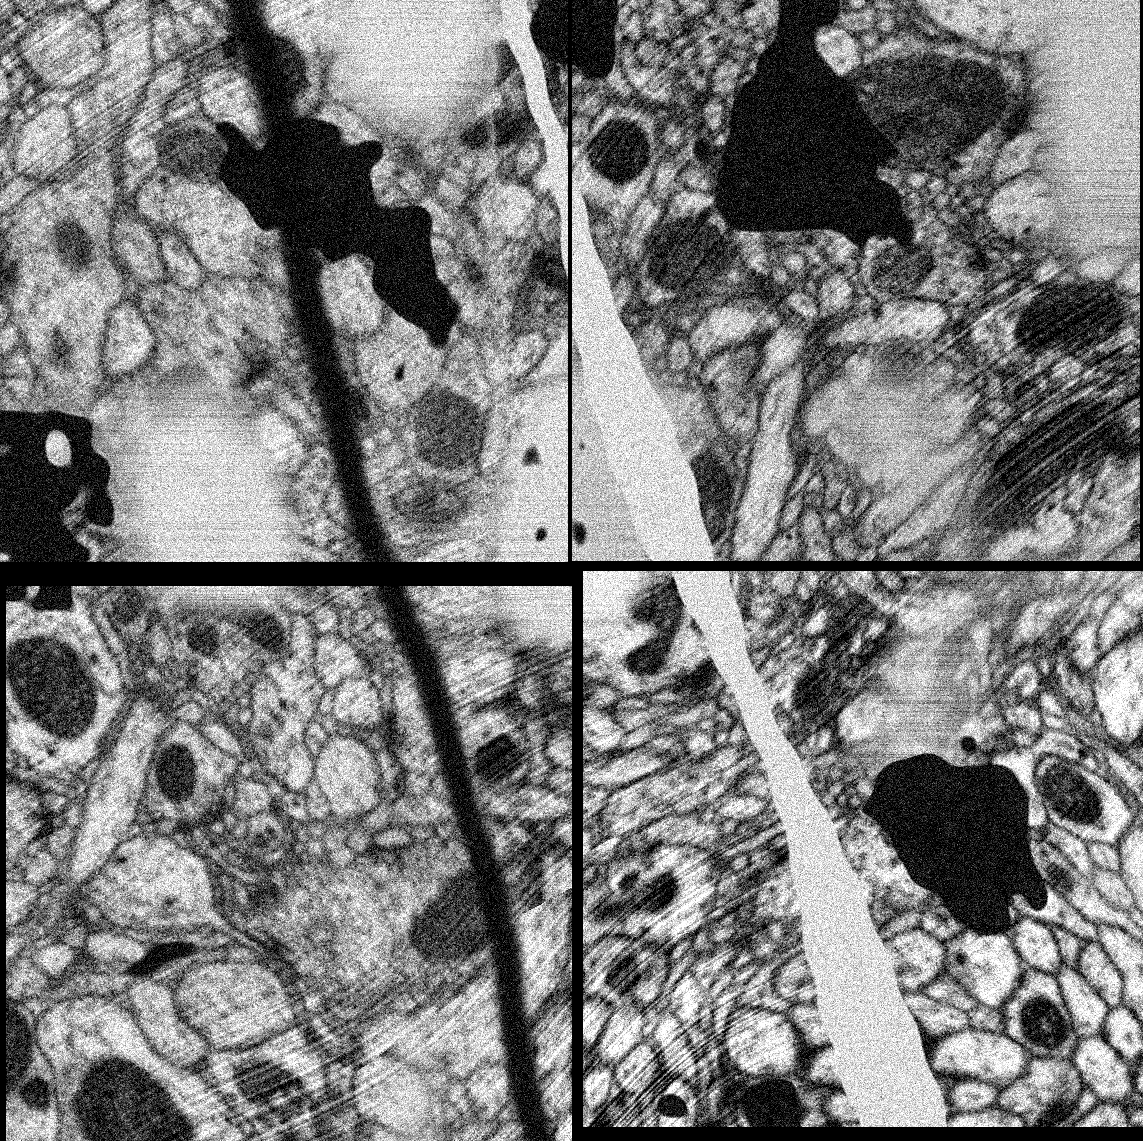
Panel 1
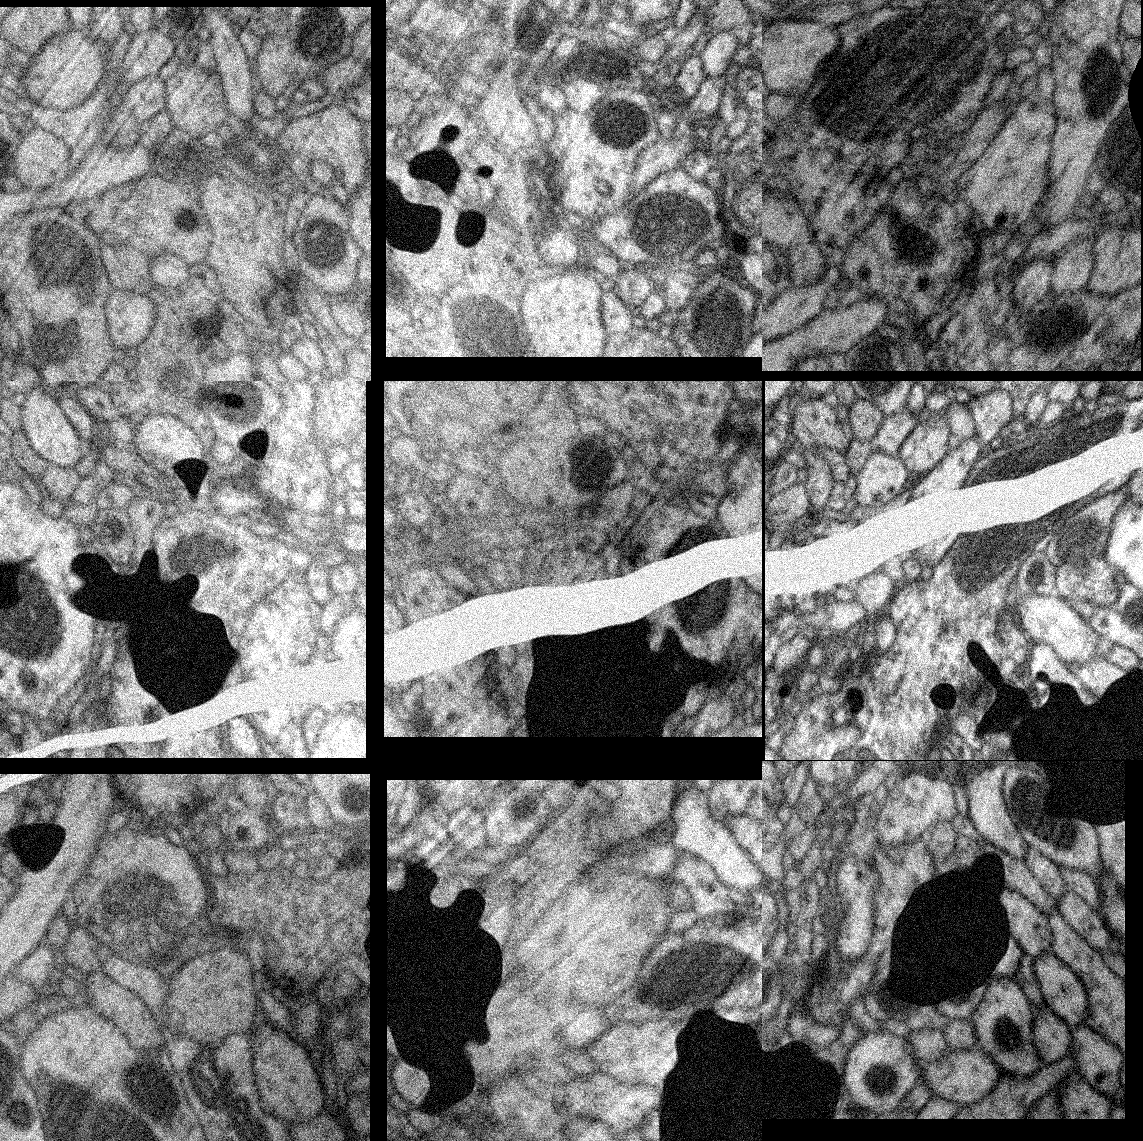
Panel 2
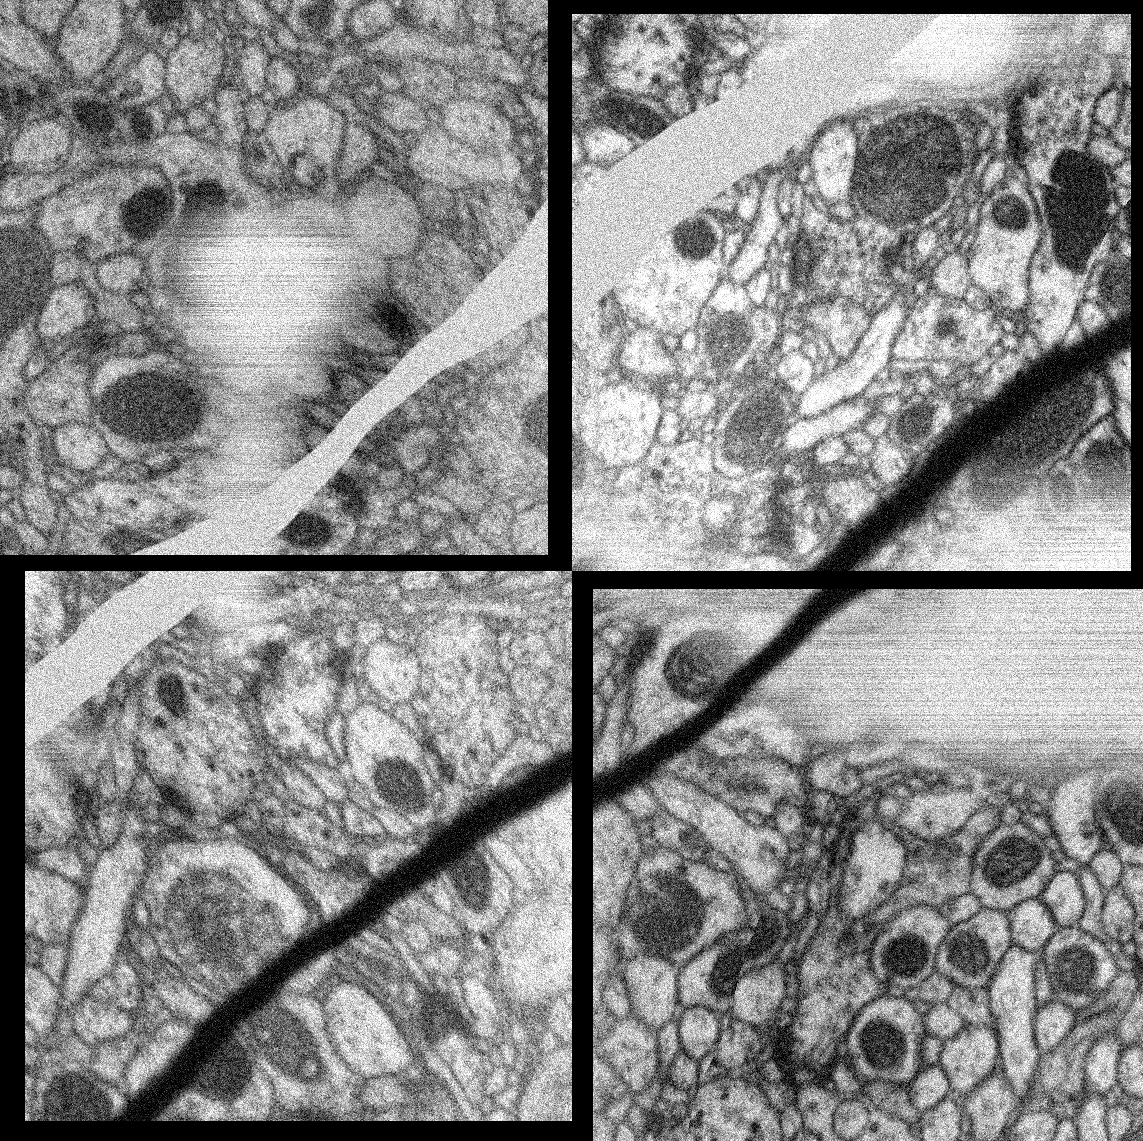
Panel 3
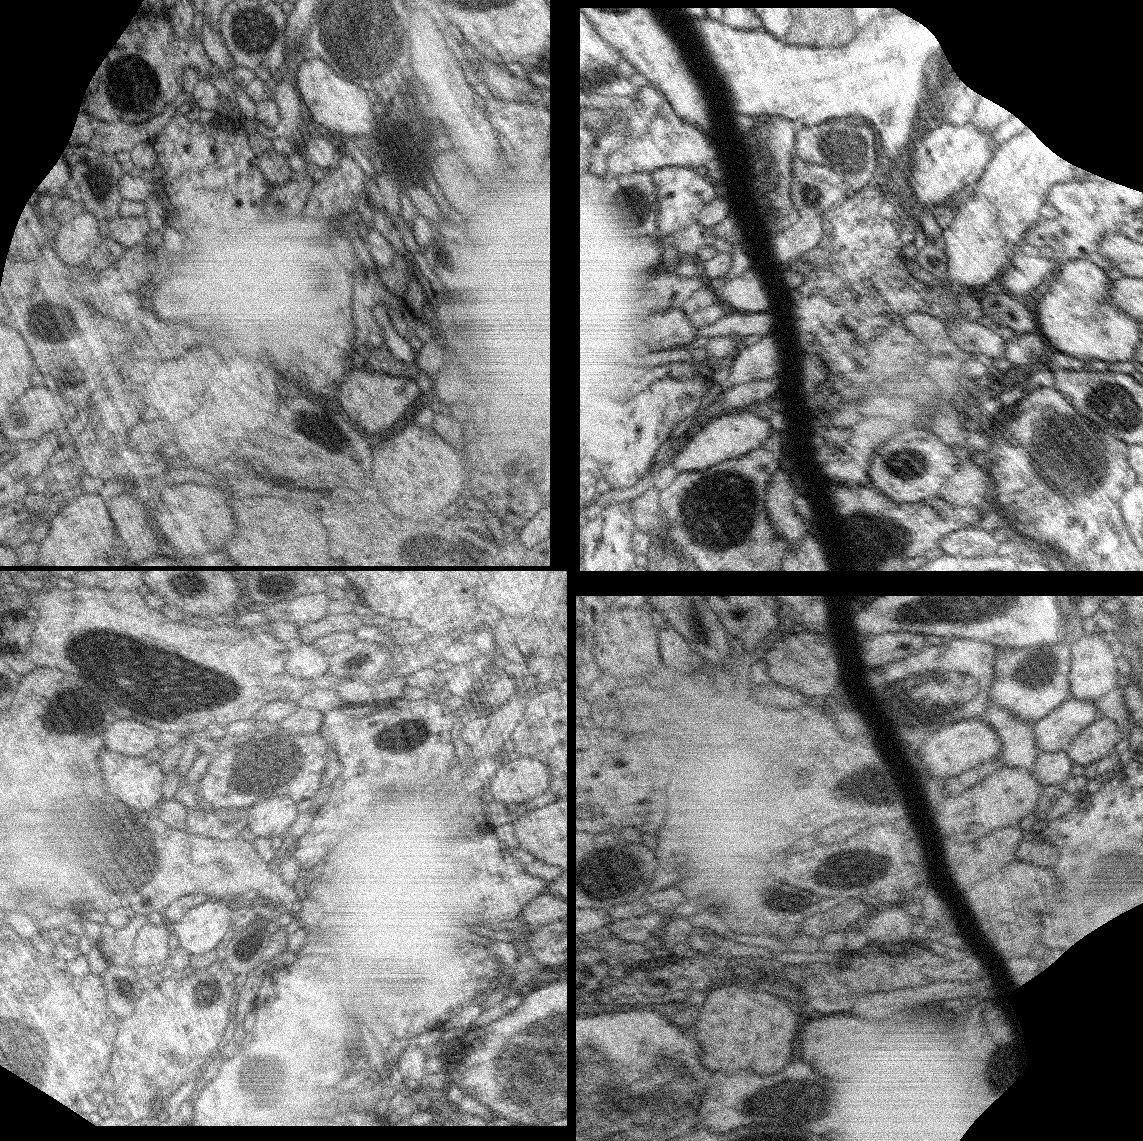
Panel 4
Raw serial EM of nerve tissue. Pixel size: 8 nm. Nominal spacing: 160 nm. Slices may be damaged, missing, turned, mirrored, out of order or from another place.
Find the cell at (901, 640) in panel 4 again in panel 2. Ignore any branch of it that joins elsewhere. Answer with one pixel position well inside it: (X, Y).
(712, 898)

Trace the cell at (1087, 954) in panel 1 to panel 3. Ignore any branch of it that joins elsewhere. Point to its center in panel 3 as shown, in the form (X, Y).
(1082, 968)

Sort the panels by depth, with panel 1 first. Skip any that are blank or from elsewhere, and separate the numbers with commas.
1, 2, 3, 4

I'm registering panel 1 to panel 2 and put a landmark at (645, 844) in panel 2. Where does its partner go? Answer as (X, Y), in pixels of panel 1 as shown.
(545, 829)

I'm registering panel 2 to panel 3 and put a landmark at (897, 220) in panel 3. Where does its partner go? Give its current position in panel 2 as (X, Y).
(874, 127)

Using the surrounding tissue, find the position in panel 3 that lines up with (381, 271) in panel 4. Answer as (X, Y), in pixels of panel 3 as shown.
(750, 303)

